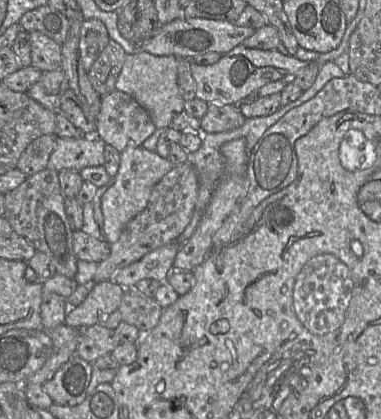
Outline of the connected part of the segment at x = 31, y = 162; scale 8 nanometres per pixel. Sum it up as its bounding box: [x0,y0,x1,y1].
[17,134,56,176]

